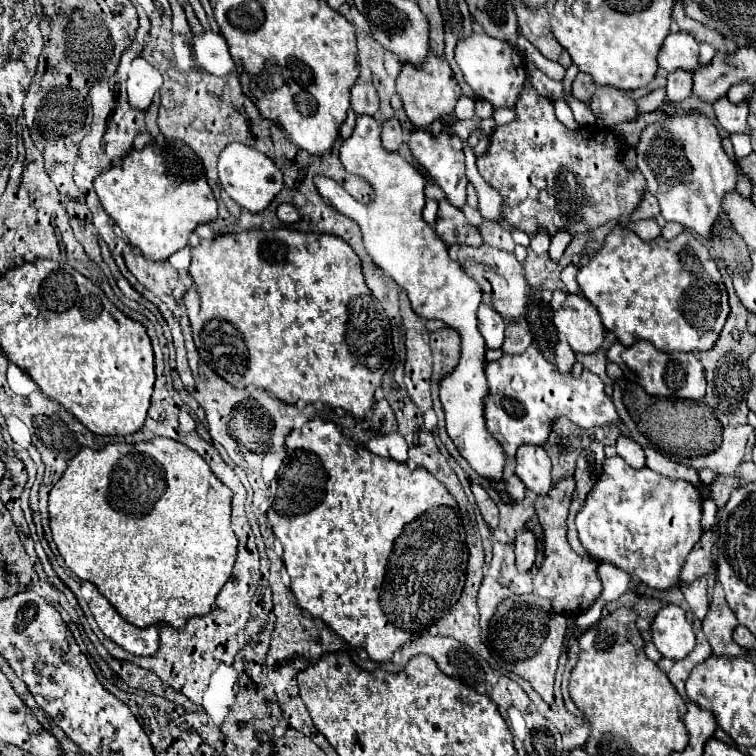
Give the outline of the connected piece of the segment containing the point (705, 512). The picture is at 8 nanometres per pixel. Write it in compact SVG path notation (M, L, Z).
M705 499L702 502L701 527L703 532L710 530L717 522L717 507L712 499Z

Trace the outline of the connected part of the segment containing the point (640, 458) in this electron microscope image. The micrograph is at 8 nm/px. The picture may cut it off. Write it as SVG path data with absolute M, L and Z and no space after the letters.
M619 436L617 438L617 454L635 470L643 468L645 466L645 452L643 448L633 440L633 438L627 438L627 436Z

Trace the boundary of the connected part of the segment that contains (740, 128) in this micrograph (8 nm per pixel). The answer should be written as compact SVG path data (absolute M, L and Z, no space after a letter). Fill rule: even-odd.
M727 98L713 102L715 116L727 134L749 134L747 128L747 104L731 104Z

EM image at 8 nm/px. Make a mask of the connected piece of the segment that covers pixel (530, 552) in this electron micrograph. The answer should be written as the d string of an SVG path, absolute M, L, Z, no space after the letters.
M523 530L521 534L517 534L515 538L515 564L519 568L519 572L529 572L535 564L535 552L537 552L537 544L535 544L535 536L529 530Z

